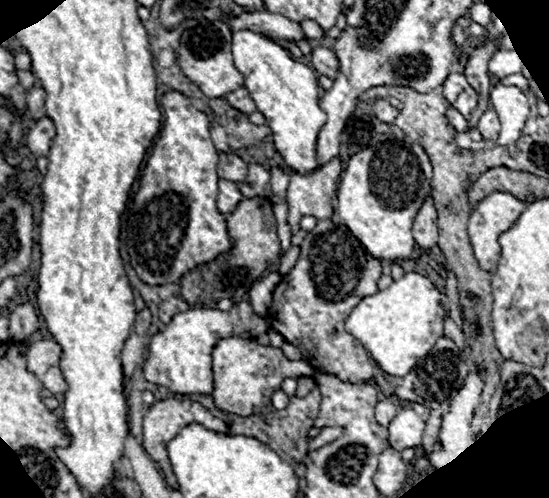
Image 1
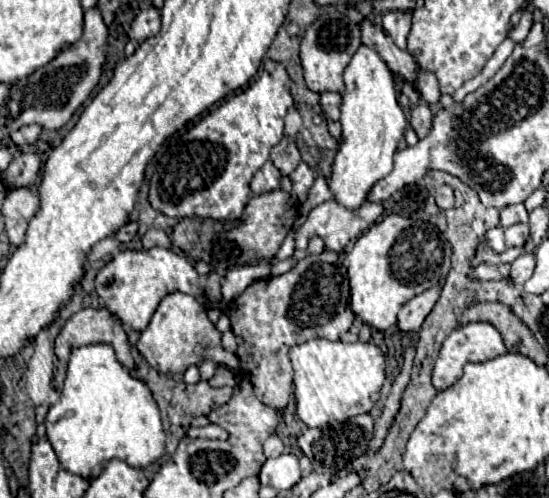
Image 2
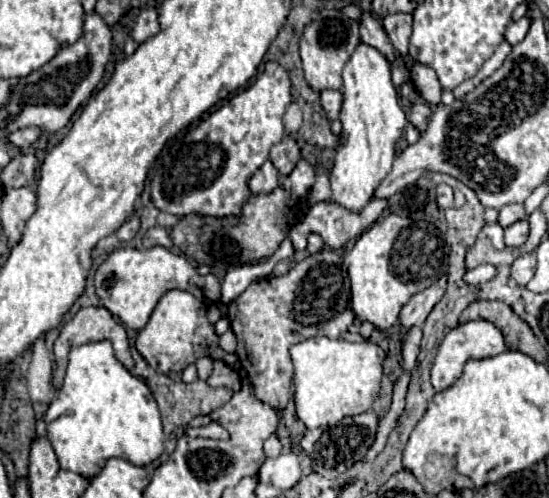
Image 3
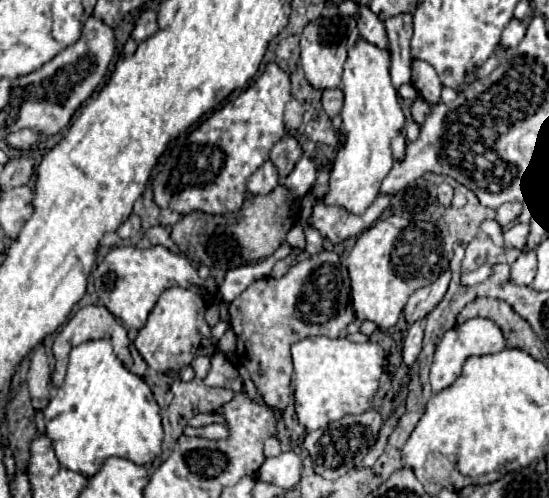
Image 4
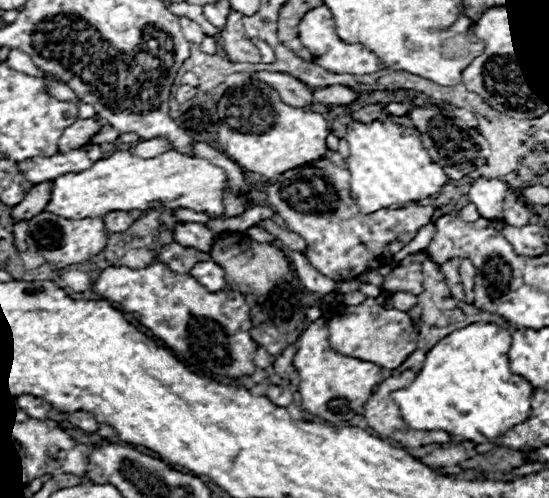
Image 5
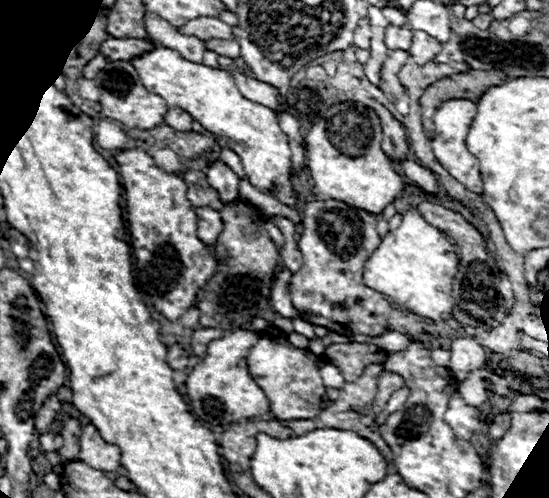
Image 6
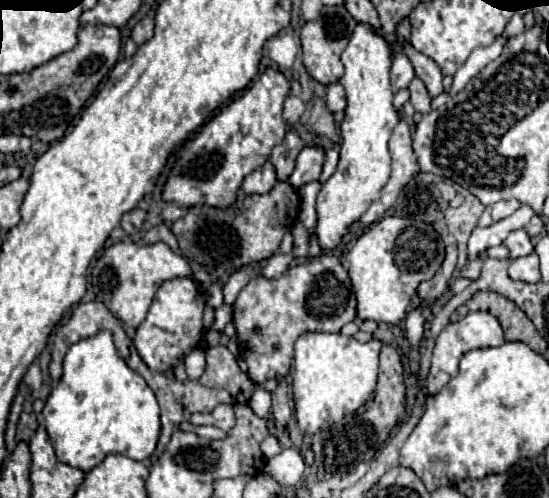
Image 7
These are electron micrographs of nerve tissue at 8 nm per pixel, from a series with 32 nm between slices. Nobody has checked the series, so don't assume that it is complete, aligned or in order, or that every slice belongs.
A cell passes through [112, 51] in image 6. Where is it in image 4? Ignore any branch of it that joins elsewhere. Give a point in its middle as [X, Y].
[371, 28]

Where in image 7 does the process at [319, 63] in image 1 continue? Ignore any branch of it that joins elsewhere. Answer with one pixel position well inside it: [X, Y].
[420, 99]

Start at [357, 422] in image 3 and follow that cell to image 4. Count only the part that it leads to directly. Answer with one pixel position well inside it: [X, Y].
[337, 450]

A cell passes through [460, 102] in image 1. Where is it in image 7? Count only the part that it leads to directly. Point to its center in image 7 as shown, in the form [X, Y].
[520, 244]

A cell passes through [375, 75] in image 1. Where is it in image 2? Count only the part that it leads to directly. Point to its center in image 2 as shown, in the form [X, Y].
[500, 142]

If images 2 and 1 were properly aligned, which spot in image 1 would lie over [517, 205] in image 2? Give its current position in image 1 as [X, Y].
[450, 76]

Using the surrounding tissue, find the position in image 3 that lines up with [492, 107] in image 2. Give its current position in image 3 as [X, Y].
[492, 107]

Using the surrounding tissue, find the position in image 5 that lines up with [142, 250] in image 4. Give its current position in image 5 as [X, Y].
[302, 379]

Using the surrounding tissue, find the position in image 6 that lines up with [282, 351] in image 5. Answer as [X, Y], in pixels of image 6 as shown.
[210, 328]

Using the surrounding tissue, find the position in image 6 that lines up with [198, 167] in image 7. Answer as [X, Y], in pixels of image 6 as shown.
[165, 271]

